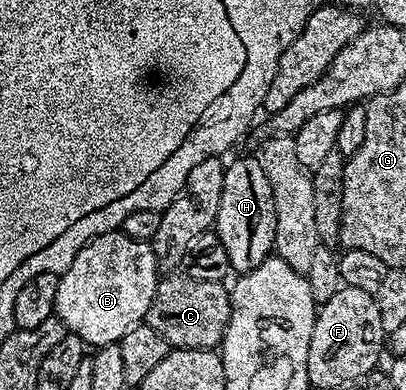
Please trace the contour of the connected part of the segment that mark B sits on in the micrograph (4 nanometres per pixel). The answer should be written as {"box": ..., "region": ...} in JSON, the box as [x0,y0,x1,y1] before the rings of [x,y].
{"box":[54,230,159,348],"region":[[[121,230],[109,231],[106,235],[99,234],[82,246],[80,253],[76,253],[76,257],[62,272],[56,289],[54,315],[69,334],[80,337],[83,344],[90,346],[91,343],[91,348],[106,347],[110,343],[119,344],[122,338],[132,333],[132,329],[144,322],[156,297],[159,282],[158,259],[154,256],[150,243],[141,243],[139,239],[122,234]]]}

